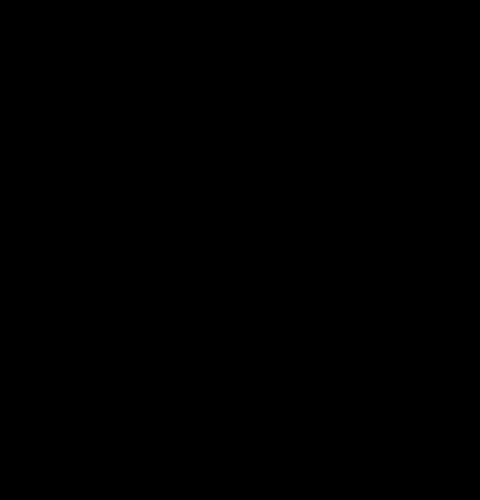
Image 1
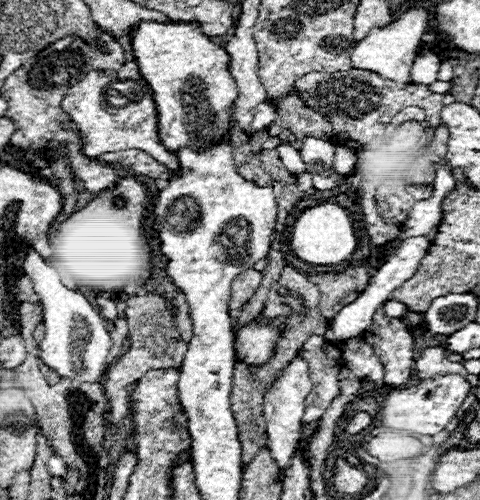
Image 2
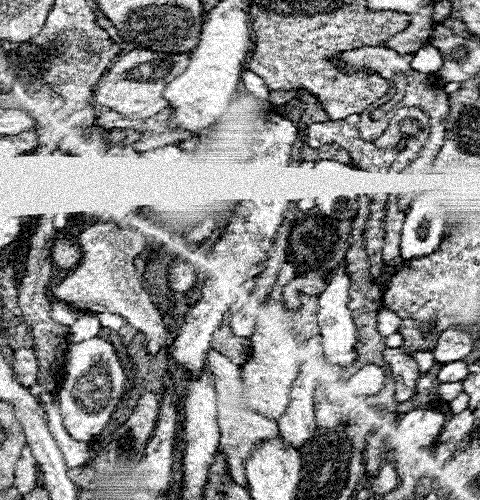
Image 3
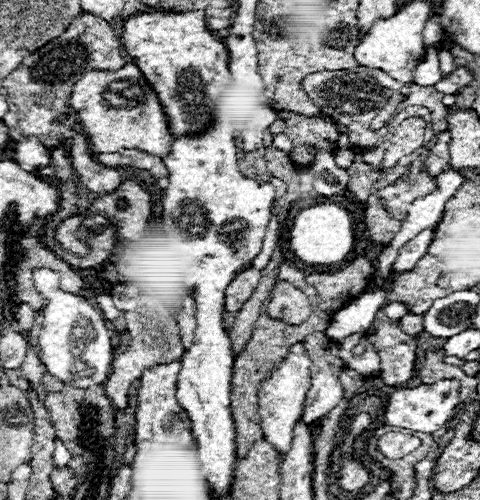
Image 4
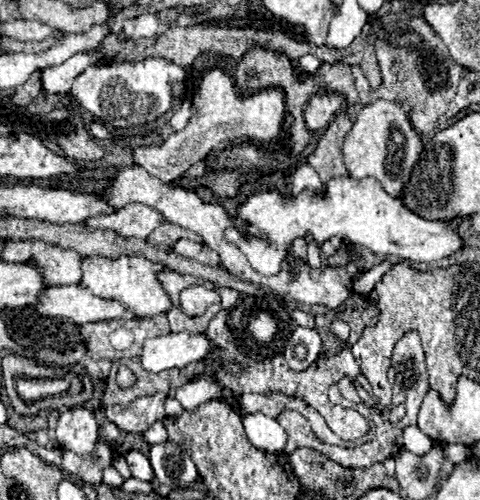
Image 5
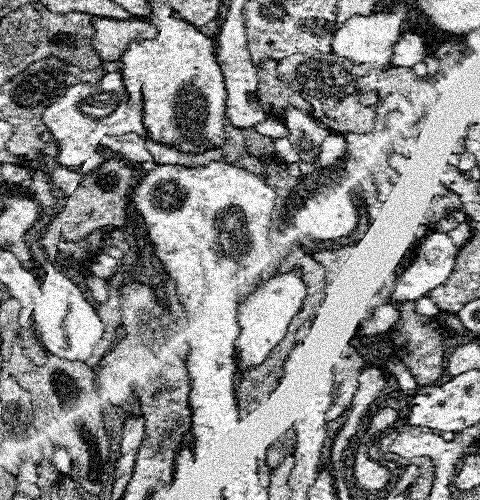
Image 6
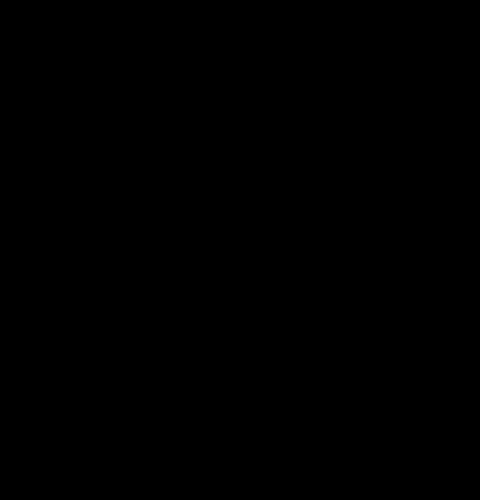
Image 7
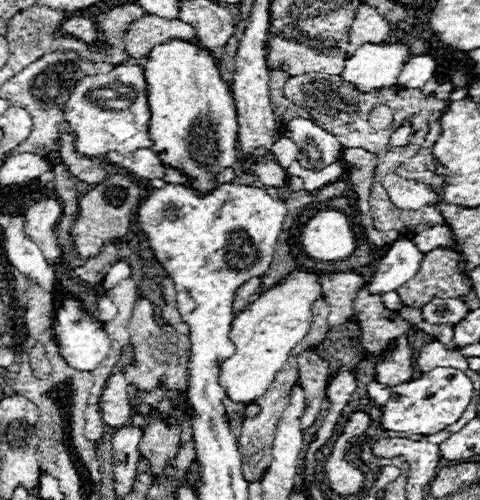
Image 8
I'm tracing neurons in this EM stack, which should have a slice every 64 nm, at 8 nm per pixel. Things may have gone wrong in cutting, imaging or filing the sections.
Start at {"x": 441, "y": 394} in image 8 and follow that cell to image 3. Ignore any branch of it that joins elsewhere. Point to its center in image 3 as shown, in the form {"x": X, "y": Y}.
{"x": 419, "y": 428}

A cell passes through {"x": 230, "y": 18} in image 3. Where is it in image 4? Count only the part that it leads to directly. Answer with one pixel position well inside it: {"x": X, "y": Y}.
{"x": 215, "y": 220}

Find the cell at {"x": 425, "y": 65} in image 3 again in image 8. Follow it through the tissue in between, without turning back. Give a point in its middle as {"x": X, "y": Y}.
{"x": 419, "y": 71}

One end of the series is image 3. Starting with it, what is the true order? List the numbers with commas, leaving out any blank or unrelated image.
3, 5, 4, 2, 6, 8

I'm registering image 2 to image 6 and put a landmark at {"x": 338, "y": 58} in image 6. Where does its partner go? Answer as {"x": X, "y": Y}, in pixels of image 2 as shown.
{"x": 353, "y": 78}

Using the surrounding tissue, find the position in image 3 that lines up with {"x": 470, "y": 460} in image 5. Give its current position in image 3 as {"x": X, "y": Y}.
{"x": 446, "y": 3}

